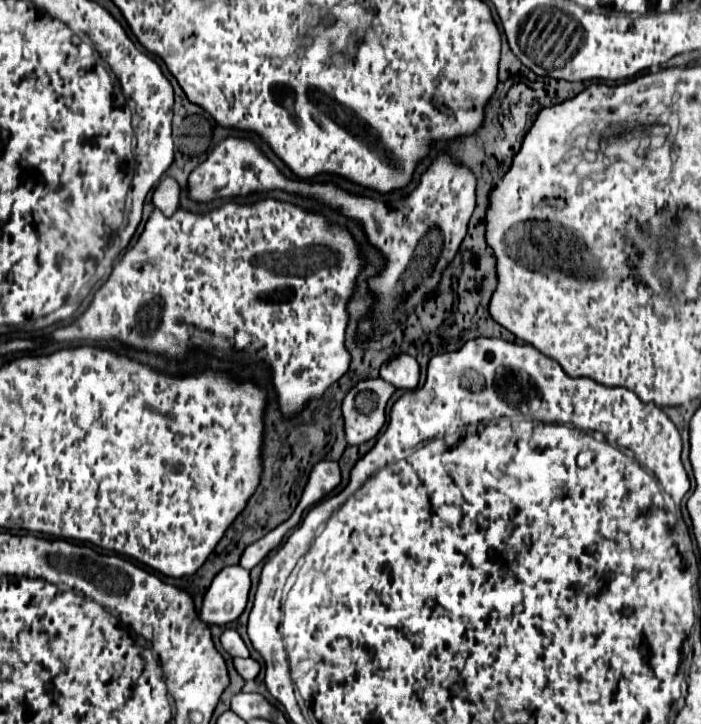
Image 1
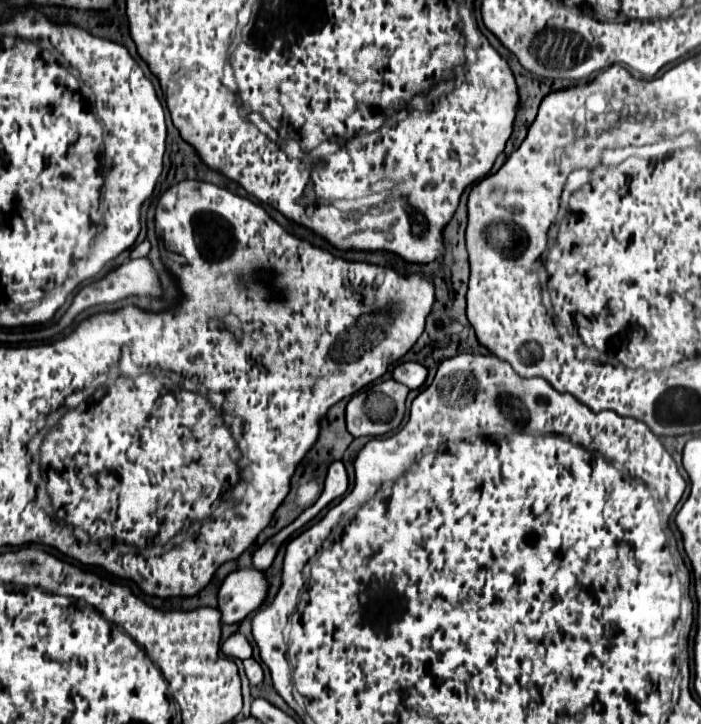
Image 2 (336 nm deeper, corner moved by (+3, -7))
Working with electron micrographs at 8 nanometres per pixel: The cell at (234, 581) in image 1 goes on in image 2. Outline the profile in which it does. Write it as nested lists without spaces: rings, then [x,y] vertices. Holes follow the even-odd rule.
[[[240,569],[240,571],[230,573],[218,589],[218,611],[222,613],[222,623],[226,623],[226,625],[240,623],[246,615],[250,615],[252,611],[256,611],[262,605],[266,591],[268,591],[268,581],[266,581],[264,573],[260,573],[256,569]]]

